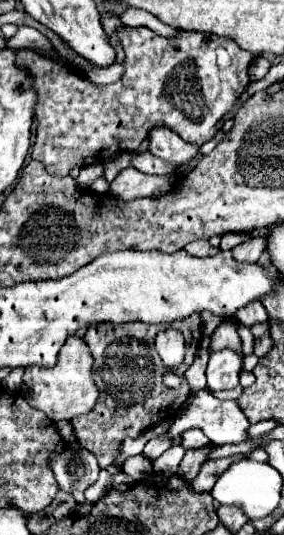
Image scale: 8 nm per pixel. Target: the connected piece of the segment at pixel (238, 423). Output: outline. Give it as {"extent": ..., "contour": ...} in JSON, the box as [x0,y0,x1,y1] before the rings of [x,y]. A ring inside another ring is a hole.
{"extent":[168,390,248,444],"contour":[[[198,390],[190,396],[188,404],[184,404],[184,408],[180,410],[180,414],[176,416],[174,424],[168,430],[168,438],[170,440],[178,440],[178,436],[188,430],[188,428],[200,428],[214,444],[228,444],[228,442],[242,442],[248,438],[246,430],[248,430],[248,420],[246,416],[240,412],[238,404],[234,400],[230,402],[220,402],[216,400],[210,392],[206,390]]]}

